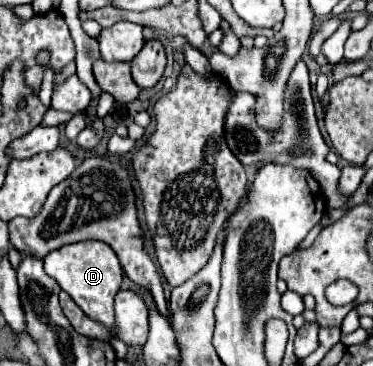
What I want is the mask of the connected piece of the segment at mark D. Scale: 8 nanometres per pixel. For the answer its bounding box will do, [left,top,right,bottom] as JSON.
[45,241,123,337]

